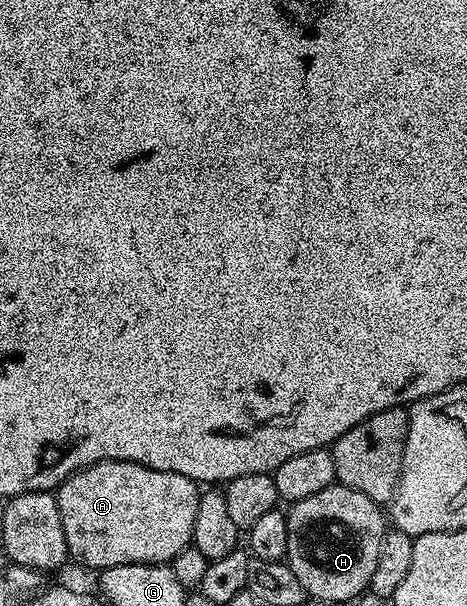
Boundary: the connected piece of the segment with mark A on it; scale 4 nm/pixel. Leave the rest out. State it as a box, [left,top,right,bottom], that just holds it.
[56,462,199,572]

